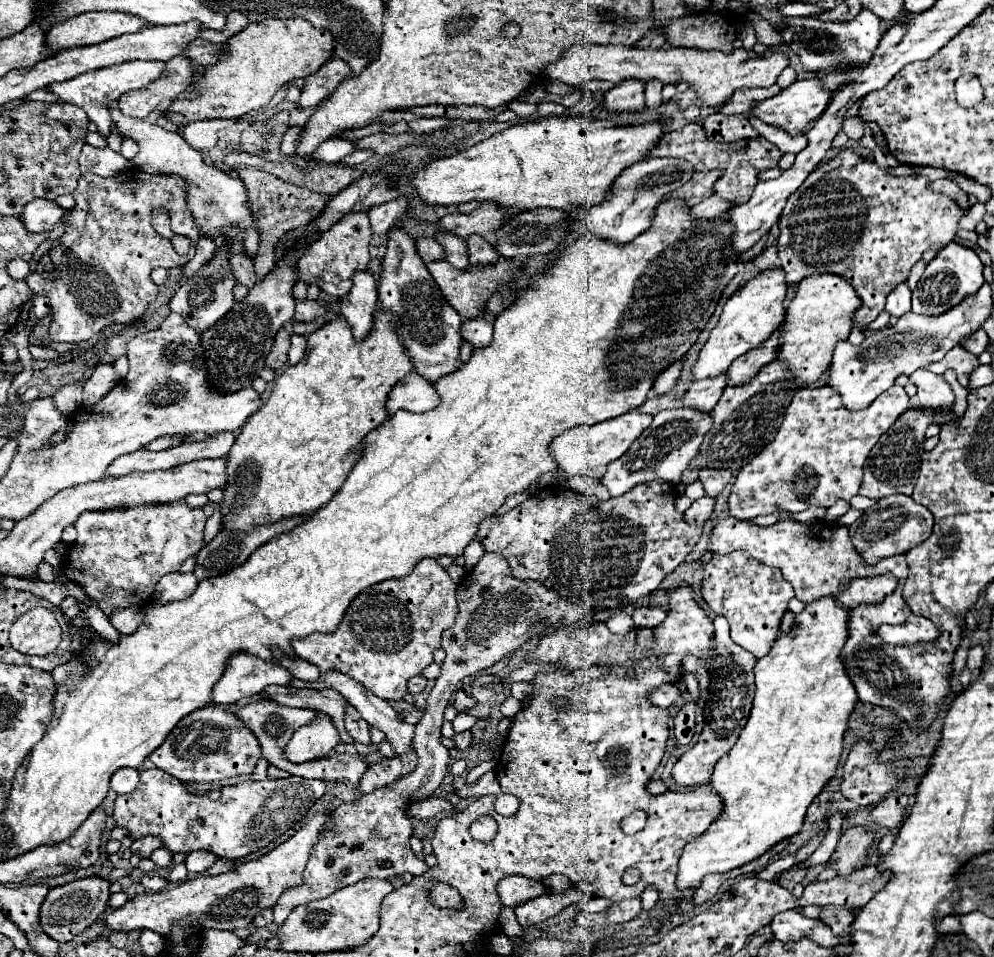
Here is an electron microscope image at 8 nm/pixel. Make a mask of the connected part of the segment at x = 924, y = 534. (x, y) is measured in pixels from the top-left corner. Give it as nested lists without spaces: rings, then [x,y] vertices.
[[[894,494],[878,500],[874,506],[864,510],[862,520],[850,524],[848,532],[862,560],[866,560],[866,564],[876,564],[882,558],[906,554],[910,548],[922,544],[930,536],[932,524],[934,524],[934,516],[922,504],[916,504],[910,496]]]

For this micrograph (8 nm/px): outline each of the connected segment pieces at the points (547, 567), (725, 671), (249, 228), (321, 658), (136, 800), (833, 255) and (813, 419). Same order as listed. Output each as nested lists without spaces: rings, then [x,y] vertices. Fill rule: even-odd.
[[[664,480],[638,484],[626,494],[606,502],[566,486],[546,486],[514,510],[482,520],[476,538],[488,552],[502,554],[516,578],[536,580],[558,596],[586,608],[622,608],[656,592],[660,582],[684,562],[686,554],[692,552],[702,536],[702,526],[690,526],[684,522],[684,514],[674,506],[676,498],[676,486],[666,484]]]
[[[722,616],[714,618],[714,646],[710,656],[706,656],[706,670],[710,674],[710,692],[704,706],[704,728],[698,742],[674,764],[674,780],[682,786],[708,784],[714,764],[732,750],[738,740],[740,730],[746,726],[752,698],[754,698],[754,664],[756,656],[732,642],[728,620]]]
[[[110,104],[110,116],[112,124],[118,128],[118,132],[124,138],[132,138],[140,152],[130,160],[134,168],[140,168],[144,172],[162,172],[162,174],[176,174],[180,176],[188,186],[188,206],[194,214],[196,224],[204,234],[218,236],[228,234],[232,244],[240,244],[240,250],[248,256],[256,256],[258,252],[258,232],[254,226],[252,210],[246,206],[246,188],[238,176],[230,176],[214,166],[208,166],[198,150],[194,150],[178,132],[168,132],[160,128],[154,122],[136,120],[130,116],[124,116],[118,108],[118,104]]]
[[[424,558],[414,566],[412,574],[396,580],[382,580],[366,592],[360,592],[358,598],[350,602],[342,624],[338,624],[332,634],[310,634],[304,640],[294,640],[292,648],[296,656],[318,666],[320,676],[328,670],[338,670],[350,674],[352,680],[360,682],[374,696],[378,694],[378,698],[382,700],[402,700],[406,694],[406,682],[412,676],[422,674],[422,670],[432,664],[432,654],[436,648],[440,648],[442,632],[446,628],[452,628],[456,620],[456,590],[458,582],[454,582],[434,558]]]
[[[150,768],[140,770],[140,782],[130,794],[122,794],[114,802],[112,818],[116,826],[128,828],[132,838],[160,836],[170,852],[208,850],[220,858],[244,858],[272,844],[286,830],[294,828],[308,810],[326,794],[322,780],[304,780],[288,776],[282,780],[246,780],[236,786],[222,788],[220,800],[190,794],[174,776]]]
[[[844,148],[840,150],[830,162],[822,164],[820,168],[816,168],[806,180],[804,184],[788,198],[788,204],[786,208],[782,210],[782,216],[780,216],[780,238],[778,238],[778,254],[780,254],[780,266],[782,270],[786,272],[786,280],[788,284],[798,284],[804,276],[812,274],[812,272],[834,272],[834,274],[840,274],[842,278],[846,278],[854,290],[860,294],[862,298],[862,308],[854,314],[854,322],[856,324],[870,324],[872,320],[878,318],[878,314],[884,310],[884,304],[886,304],[886,296],[900,284],[900,282],[906,282],[912,266],[922,258],[922,254],[928,250],[928,248],[936,248],[936,250],[942,250],[946,244],[950,244],[954,240],[954,234],[958,230],[958,220],[962,218],[962,208],[946,194],[936,194],[930,190],[930,180],[926,176],[892,176],[888,170],[876,166],[874,162],[868,162],[858,150],[854,148]]]
[[[898,384],[858,412],[842,408],[840,396],[828,386],[800,388],[786,410],[774,442],[736,476],[728,498],[730,516],[752,520],[780,510],[802,512],[808,506],[828,508],[836,500],[850,500],[860,490],[862,470],[870,450],[906,408],[910,408],[910,398]]]

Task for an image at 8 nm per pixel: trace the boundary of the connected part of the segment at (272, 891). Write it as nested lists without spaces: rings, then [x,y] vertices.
[[[316,814],[302,830],[298,830],[290,840],[274,848],[272,852],[240,864],[236,870],[218,876],[198,876],[194,880],[182,882],[176,888],[168,888],[166,892],[156,894],[140,894],[128,900],[122,908],[108,912],[108,928],[116,932],[130,932],[134,928],[148,928],[162,936],[172,932],[172,924],[182,924],[182,928],[198,926],[202,930],[218,928],[218,930],[238,930],[248,926],[258,912],[264,908],[272,908],[280,894],[286,888],[302,884],[302,870],[310,858],[312,846],[318,842],[320,832],[324,830],[328,814]]]

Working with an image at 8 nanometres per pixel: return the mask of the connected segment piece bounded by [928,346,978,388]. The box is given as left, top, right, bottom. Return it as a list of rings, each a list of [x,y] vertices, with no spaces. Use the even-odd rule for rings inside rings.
[[[954,346],[940,362],[934,362],[928,366],[930,372],[942,376],[946,370],[956,370],[958,374],[958,382],[967,388],[969,378],[974,368],[978,366],[978,358],[970,352],[966,352],[962,346]],[[966,372],[966,374],[964,374]]]

